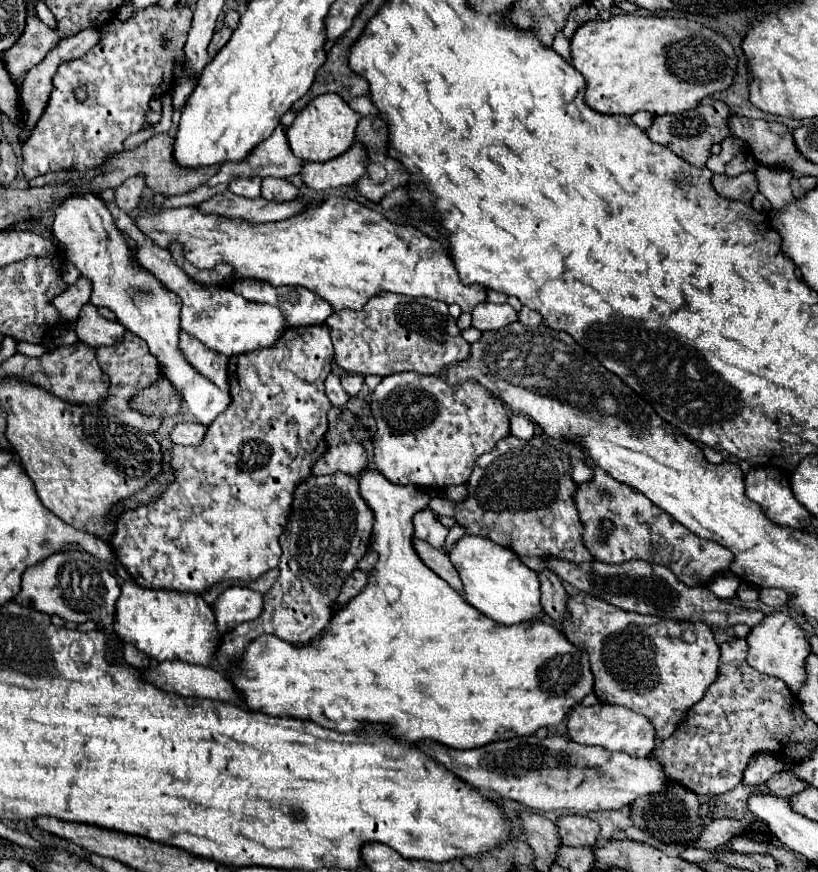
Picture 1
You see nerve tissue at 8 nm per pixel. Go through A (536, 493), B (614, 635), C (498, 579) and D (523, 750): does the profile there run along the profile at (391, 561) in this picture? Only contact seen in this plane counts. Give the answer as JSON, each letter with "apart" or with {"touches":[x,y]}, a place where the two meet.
{"A":{"touches":[429,500]},"B":{"touches":[582,651]},"C":{"touches":[492,618]},"D":{"touches":[484,744]}}

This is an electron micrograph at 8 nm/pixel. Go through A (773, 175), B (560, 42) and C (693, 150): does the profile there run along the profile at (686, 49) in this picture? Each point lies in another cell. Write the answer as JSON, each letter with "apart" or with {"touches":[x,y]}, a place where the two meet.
{"A":"apart","B":{"touches":[569,51]},"C":{"touches":[687,109]}}

